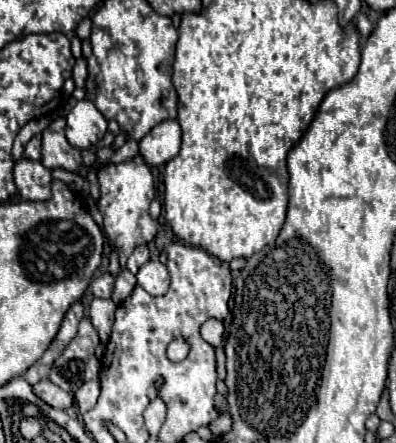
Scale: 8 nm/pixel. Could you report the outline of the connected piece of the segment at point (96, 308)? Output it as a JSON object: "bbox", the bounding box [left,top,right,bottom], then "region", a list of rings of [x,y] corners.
{"bbox":[90,298,116,344],"region":[[[94,298],[90,304],[90,322],[98,330],[100,342],[106,344],[110,338],[110,330],[114,324],[116,304],[110,298]]]}

